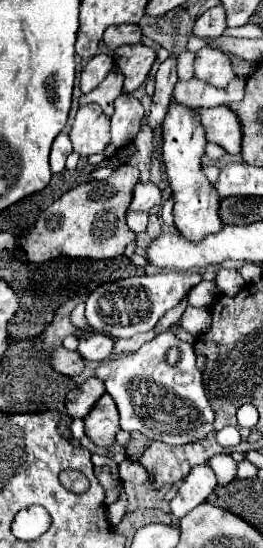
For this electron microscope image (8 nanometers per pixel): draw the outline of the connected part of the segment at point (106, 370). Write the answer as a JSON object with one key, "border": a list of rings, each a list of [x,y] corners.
{"border":[[[162,333],[156,339],[148,341],[142,349],[130,355],[122,355],[116,359],[106,359],[100,363],[100,367],[94,371],[94,377],[100,379],[110,393],[112,399],[116,399],[118,411],[120,411],[120,427],[124,431],[140,431],[152,441],[162,441],[168,445],[186,445],[200,441],[204,435],[212,431],[214,423],[214,411],[208,403],[206,391],[204,391],[204,377],[196,369],[196,353],[194,349],[176,339],[172,333]]]}

